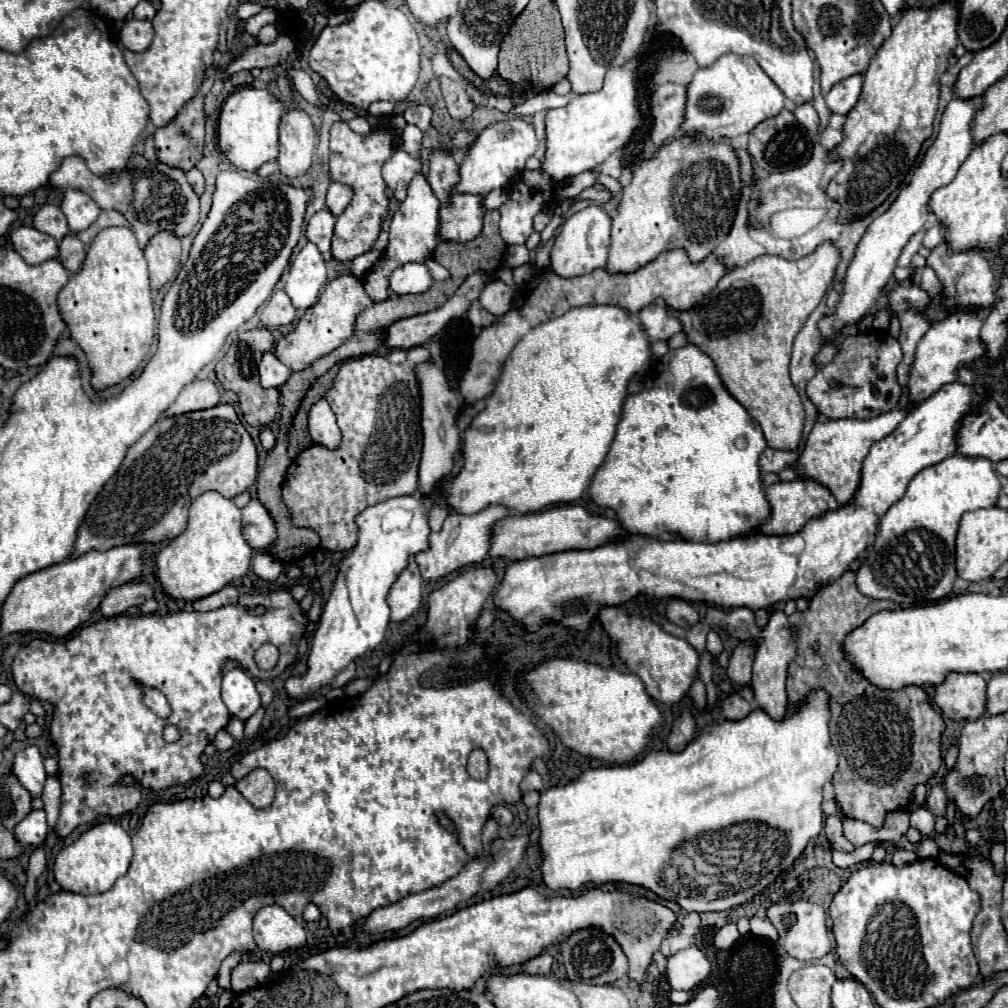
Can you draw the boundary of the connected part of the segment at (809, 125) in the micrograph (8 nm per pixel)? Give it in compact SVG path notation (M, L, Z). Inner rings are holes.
M803 102L803 104L799 104L799 106L793 110L793 114L795 114L795 118L797 118L797 120L799 120L811 134L817 132L819 118L817 118L817 112L815 112L815 108L811 106L811 102Z

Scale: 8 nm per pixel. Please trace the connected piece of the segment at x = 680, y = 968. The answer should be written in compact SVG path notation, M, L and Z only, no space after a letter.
M695 945L667 956L665 976L671 990L693 990L709 974L709 962Z

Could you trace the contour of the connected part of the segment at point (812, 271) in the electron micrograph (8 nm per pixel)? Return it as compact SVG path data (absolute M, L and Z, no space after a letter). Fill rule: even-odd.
M829 242L821 244L813 254L809 254L809 256L805 256L805 258L801 258L801 260L793 260L793 262L783 260L783 258L779 258L779 256L759 256L759 258L751 260L747 266L729 270L729 272L717 282L715 290L709 292L711 296L705 296L703 300L699 300L693 308L685 310L683 314L681 314L681 312L675 312L675 314L677 314L675 318L681 322L683 332L687 334L687 342L693 344L693 346L697 346L701 352L705 352L705 354L715 362L717 374L719 374L723 386L725 386L727 392L729 392L729 394L731 394L731 396L733 396L733 398L735 398L735 400L751 414L751 418L755 418L755 420L759 422L759 426L761 426L761 430L763 430L763 434L765 434L765 440L767 440L767 444L771 444L771 448L779 448L779 450L795 450L795 448L799 446L801 432L803 432L803 418L805 418L805 412L803 412L803 404L801 404L801 400L799 400L799 394L797 394L797 390L795 390L795 386L791 384L791 378L789 378L789 360L791 360L793 340L795 340L797 332L803 328L807 316L817 308L817 304L821 302L821 298L825 296L827 286L829 286L831 280L833 280L837 262L839 262L839 252L837 252L835 246L829 244Z

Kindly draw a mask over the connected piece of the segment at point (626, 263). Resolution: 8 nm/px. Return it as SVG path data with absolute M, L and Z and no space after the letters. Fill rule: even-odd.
M683 136L679 140L663 144L653 160L645 160L635 168L631 182L621 190L621 202L617 208L617 216L613 218L611 248L605 270L609 274L629 274L655 260L661 252L669 252L675 248L683 248L693 264L703 262L729 234L739 196L739 160L729 142L695 144L689 136Z

